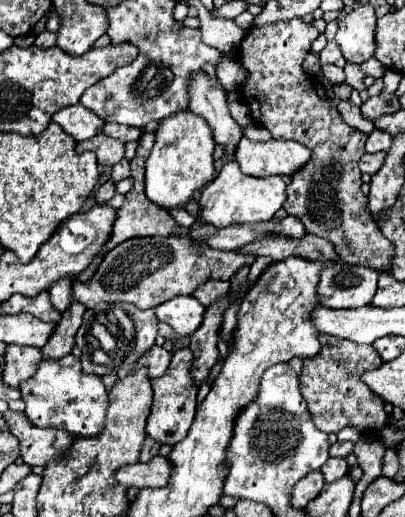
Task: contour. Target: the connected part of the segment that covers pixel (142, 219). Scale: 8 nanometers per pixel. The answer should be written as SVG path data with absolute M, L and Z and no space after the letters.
M144 133L142 139L140 139L136 157L130 161L134 187L126 193L126 201L124 201L122 207L118 209L116 225L112 227L112 241L108 241L108 249L104 249L104 253L108 253L108 251L114 249L116 245L120 245L120 243L124 243L124 241L128 241L128 239L132 239L132 237L148 237L148 235L168 237L168 235L188 233L188 229L184 229L182 225L178 225L178 223L172 219L172 215L170 215L170 227L168 227L168 211L166 211L166 209L160 209L158 205L152 205L152 201L148 201L148 197L146 197L146 193L144 193L144 161L146 161L152 145L154 145L154 133Z

